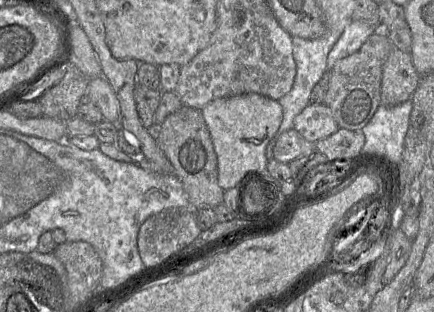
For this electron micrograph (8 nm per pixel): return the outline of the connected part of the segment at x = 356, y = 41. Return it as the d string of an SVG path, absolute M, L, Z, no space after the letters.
M352 20L352 22L346 26L328 55L327 71L330 72L338 60L358 51L368 37L379 29L380 28L374 28L363 21Z

